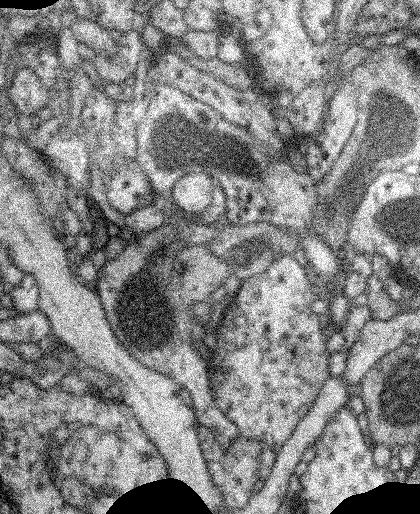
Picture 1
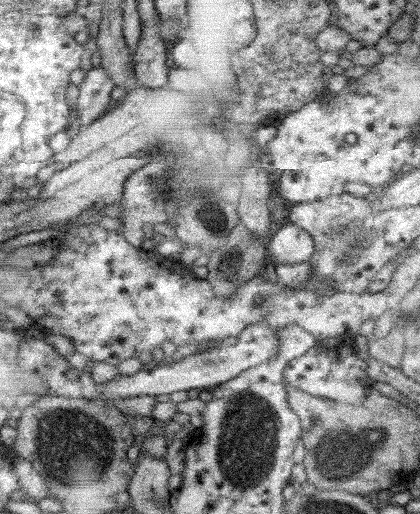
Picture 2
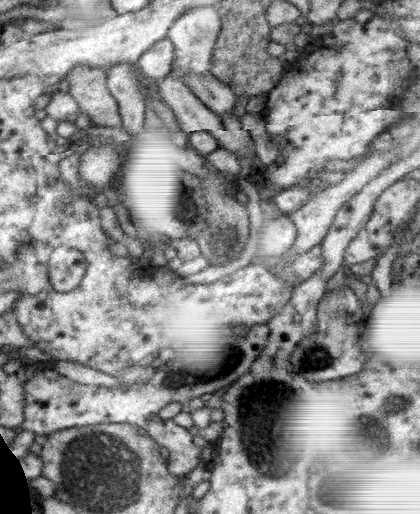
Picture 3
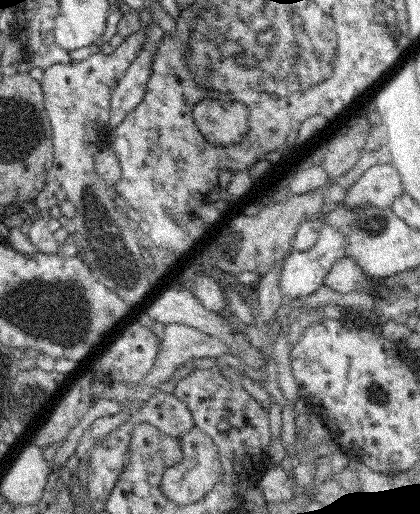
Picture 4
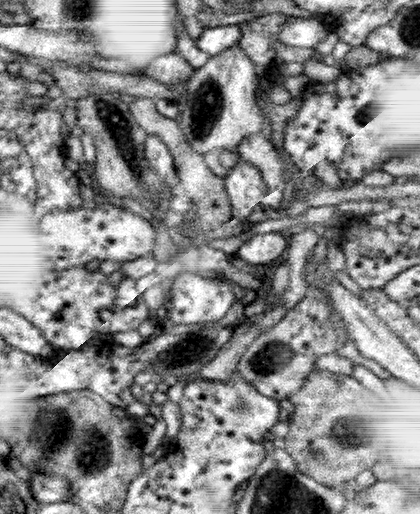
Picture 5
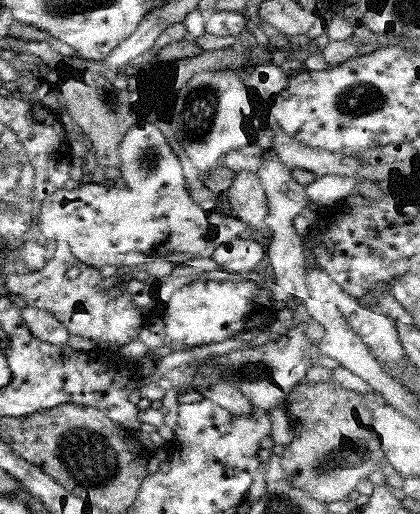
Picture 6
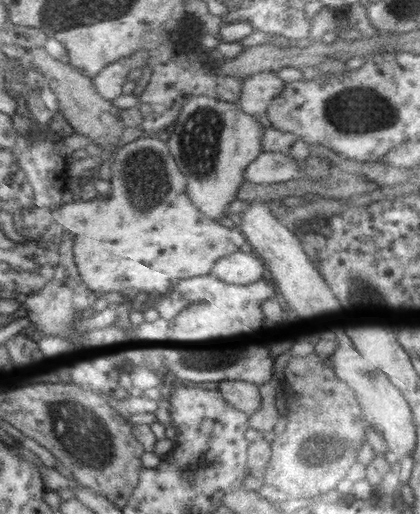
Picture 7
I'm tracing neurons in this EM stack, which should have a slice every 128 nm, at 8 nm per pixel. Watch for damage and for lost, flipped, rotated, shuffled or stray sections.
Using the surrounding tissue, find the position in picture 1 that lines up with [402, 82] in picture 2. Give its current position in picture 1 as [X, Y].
[17, 62]

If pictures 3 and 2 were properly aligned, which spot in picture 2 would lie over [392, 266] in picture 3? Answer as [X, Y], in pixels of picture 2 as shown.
[393, 298]

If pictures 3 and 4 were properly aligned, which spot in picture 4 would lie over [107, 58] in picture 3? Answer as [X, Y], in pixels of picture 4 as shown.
[397, 155]

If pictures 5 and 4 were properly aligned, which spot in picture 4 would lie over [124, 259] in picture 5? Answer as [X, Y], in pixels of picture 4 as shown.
[221, 196]

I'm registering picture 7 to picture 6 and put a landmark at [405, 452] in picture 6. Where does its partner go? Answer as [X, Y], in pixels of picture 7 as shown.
[403, 439]

